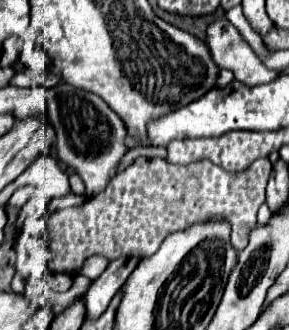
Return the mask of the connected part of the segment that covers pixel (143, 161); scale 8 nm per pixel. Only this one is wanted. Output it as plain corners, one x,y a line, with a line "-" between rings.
136,158
122,174
114,176
106,186
106,192
98,196
90,196
78,208
64,208
62,212
54,212
46,218
46,222
32,222
22,250
16,260
16,272
22,274
24,280
44,278
48,274
60,272
60,264
68,264
74,260
76,270
82,268
84,260
94,254
102,254
108,260
116,260
120,256
138,256
146,258
158,250
162,240
178,230
184,230
192,224
204,222
206,218
226,218
232,224
232,246
242,250
248,244
248,234
256,226
256,212
260,204
266,200
264,190
270,178
272,164
268,158
258,158
246,172
226,172
210,160
198,160
190,164
172,164
162,158

